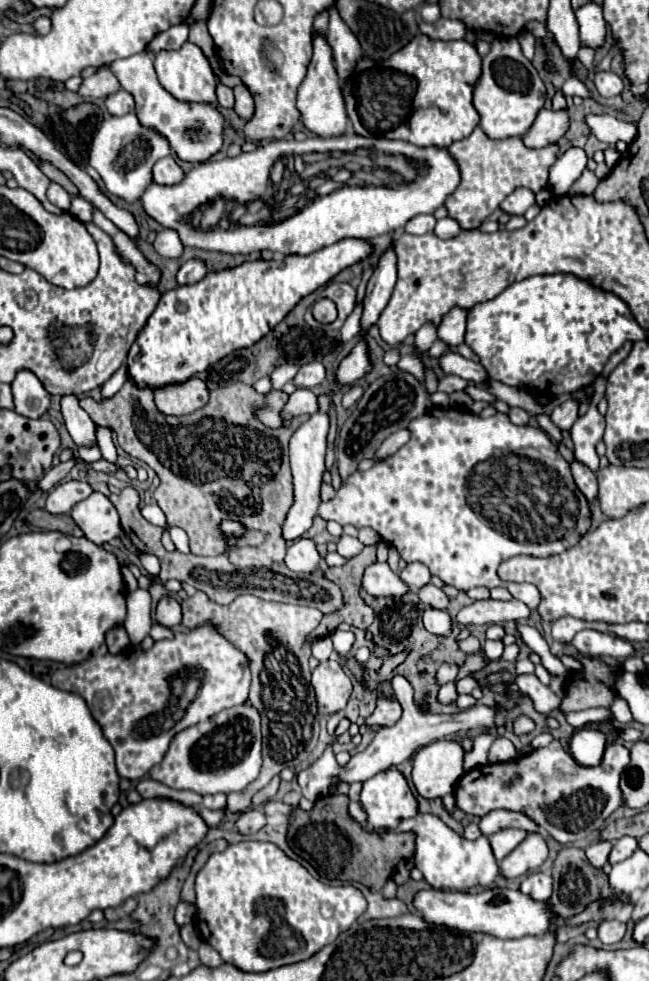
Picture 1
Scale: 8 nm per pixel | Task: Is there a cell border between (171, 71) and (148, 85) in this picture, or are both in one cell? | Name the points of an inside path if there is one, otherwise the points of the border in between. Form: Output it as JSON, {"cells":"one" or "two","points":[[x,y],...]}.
{"cells":"two","points":[[153,56],[153,65],[158,75],[158,80],[174,98],[182,102],[206,103],[216,107]]}

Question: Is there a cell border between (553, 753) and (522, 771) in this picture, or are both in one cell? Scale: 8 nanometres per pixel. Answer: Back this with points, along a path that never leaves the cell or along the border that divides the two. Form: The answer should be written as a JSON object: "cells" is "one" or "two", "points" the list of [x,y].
{"cells":"one","points":[[524,767]]}

